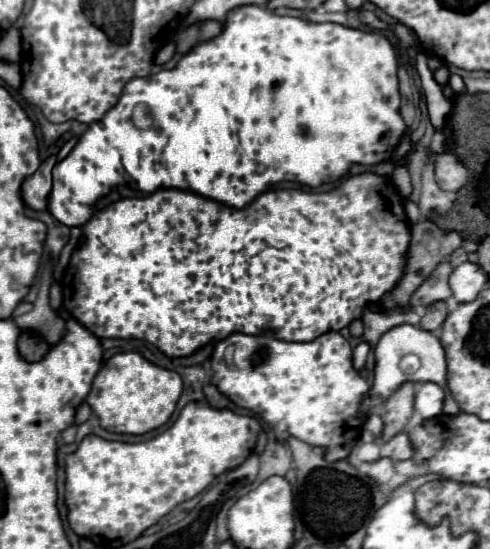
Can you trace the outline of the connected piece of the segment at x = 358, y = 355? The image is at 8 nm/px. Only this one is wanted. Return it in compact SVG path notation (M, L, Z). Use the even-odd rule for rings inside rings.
M361 341L361 343L353 349L353 365L355 365L357 369L361 369L361 367L365 365L365 357L367 357L369 349L371 349L371 345L369 345L367 341Z

